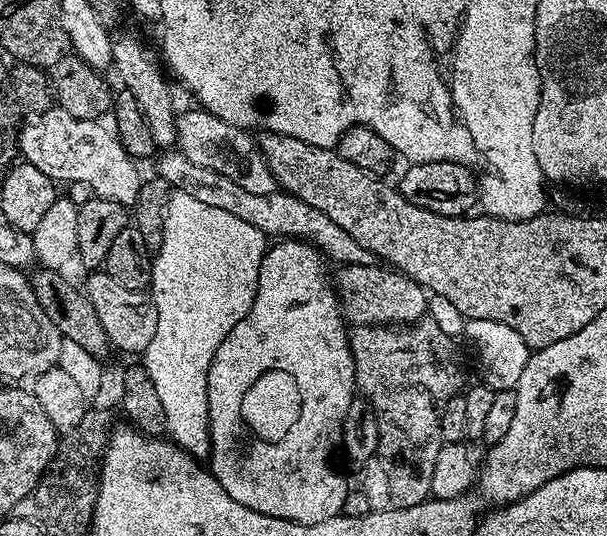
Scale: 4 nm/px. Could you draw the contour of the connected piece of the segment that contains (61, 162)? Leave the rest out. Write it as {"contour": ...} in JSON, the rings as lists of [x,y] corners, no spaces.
{"contour":[[[58,106],[32,115],[28,120],[31,121],[17,132],[17,148],[21,156],[23,152],[26,163],[37,166],[50,180],[86,182],[96,196],[134,205],[141,183],[140,165],[121,146],[110,127],[102,128],[99,120],[73,118],[73,114]]]}

